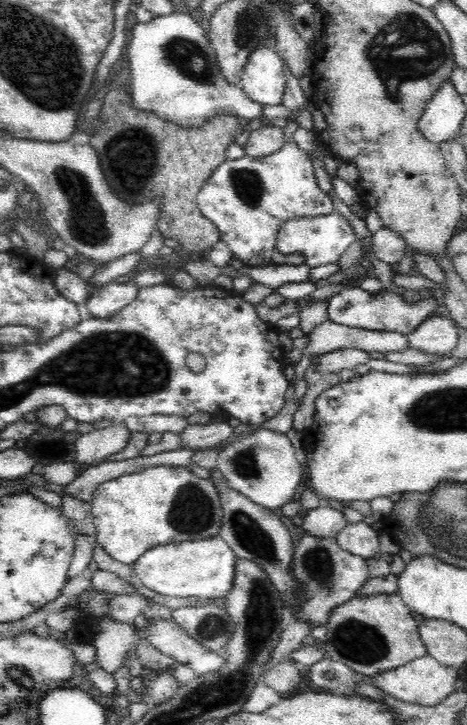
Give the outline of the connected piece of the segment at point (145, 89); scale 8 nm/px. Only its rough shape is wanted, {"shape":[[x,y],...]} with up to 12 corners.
{"shape":[[186,11],[132,28],[131,106],[182,128],[263,106]]}

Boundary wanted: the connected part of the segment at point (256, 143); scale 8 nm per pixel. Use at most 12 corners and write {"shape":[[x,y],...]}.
{"shape":[[276,125],[250,131],[243,146],[250,158],[280,150],[286,142]]}

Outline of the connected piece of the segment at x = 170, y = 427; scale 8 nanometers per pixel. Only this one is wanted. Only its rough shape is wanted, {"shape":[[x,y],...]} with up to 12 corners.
{"shape":[[178,414],[129,416],[130,431],[184,432],[186,417]]}

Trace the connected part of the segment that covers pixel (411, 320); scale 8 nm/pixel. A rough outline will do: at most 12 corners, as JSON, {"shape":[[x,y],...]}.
{"shape":[[360,287],[332,296],[328,321],[410,334],[438,303]]}

